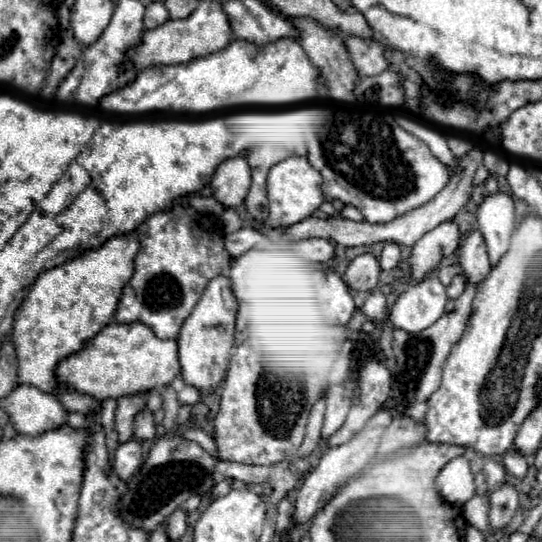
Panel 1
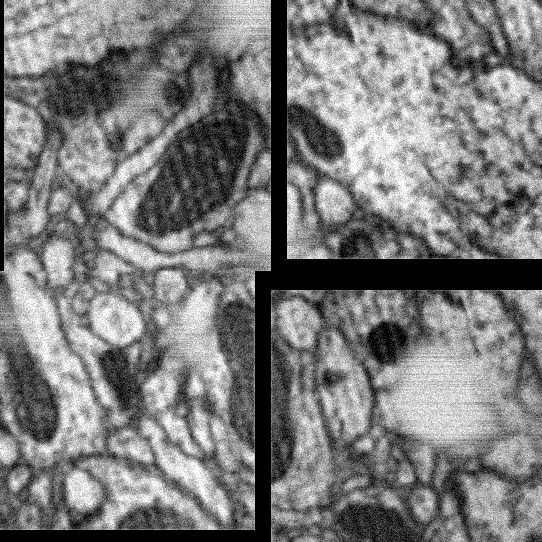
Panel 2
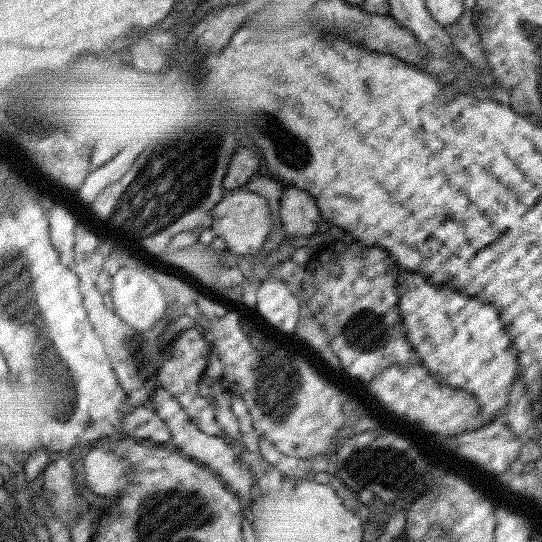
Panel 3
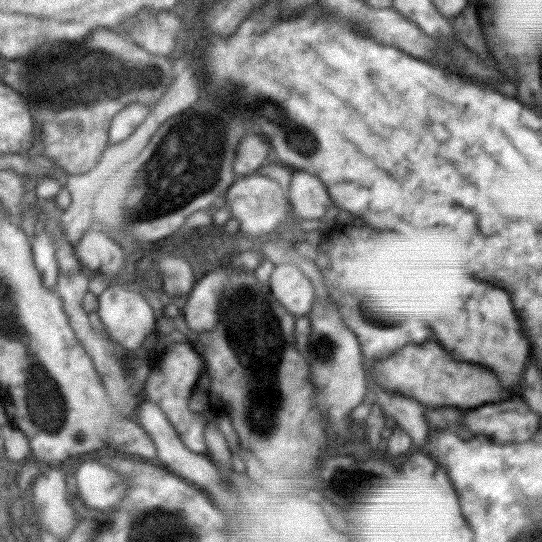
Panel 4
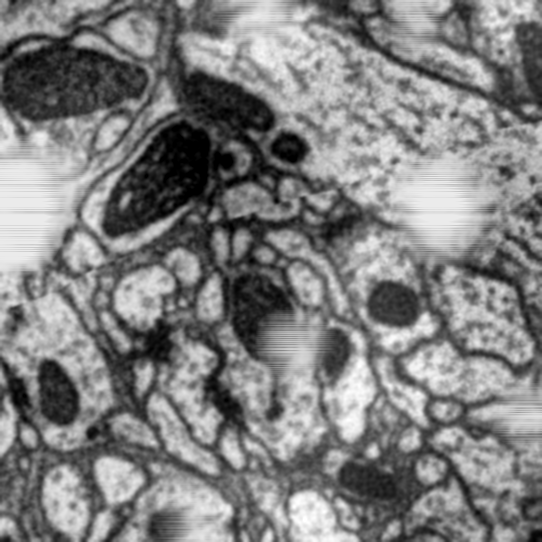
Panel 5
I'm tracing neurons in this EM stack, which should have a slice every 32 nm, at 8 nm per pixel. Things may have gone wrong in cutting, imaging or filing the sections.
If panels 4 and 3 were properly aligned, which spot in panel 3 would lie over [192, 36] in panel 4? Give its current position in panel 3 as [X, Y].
[182, 50]

